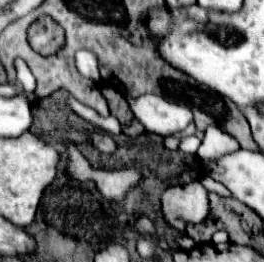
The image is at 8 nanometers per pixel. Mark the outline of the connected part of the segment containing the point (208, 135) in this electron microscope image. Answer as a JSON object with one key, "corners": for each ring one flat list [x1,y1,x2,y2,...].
{"corners":[[209,125,205,131,205,139,197,151,197,155,201,159,217,159,221,155,227,155,231,151,237,151,239,143,235,141,235,137,231,137,229,133,225,133,221,127]]}

